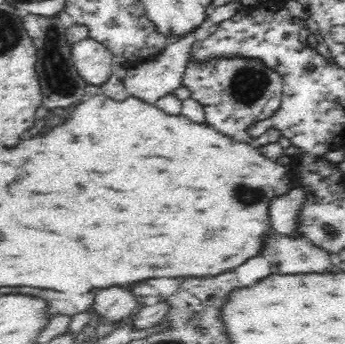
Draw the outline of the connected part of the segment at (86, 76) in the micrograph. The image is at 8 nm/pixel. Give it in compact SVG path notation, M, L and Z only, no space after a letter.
M91 36L71 43L71 55L78 74L87 84L101 85L114 75L113 52Z

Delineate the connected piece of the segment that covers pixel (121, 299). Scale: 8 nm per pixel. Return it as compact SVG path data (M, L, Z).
M102 288L95 290L94 314L108 322L117 323L138 308L138 297L134 288Z

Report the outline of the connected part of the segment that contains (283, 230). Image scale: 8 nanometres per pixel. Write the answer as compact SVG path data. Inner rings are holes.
M301 188L297 191L288 190L286 193L274 195L268 204L268 214L270 214L270 228L280 234L295 235L294 212L303 201Z

